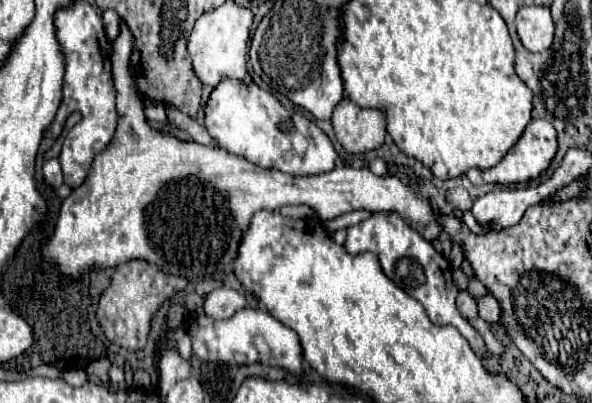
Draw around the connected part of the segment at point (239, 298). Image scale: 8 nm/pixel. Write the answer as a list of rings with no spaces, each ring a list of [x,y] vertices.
[[[219,288],[213,290],[205,298],[205,312],[213,316],[215,320],[227,320],[241,308],[247,308],[247,298],[231,288]]]

